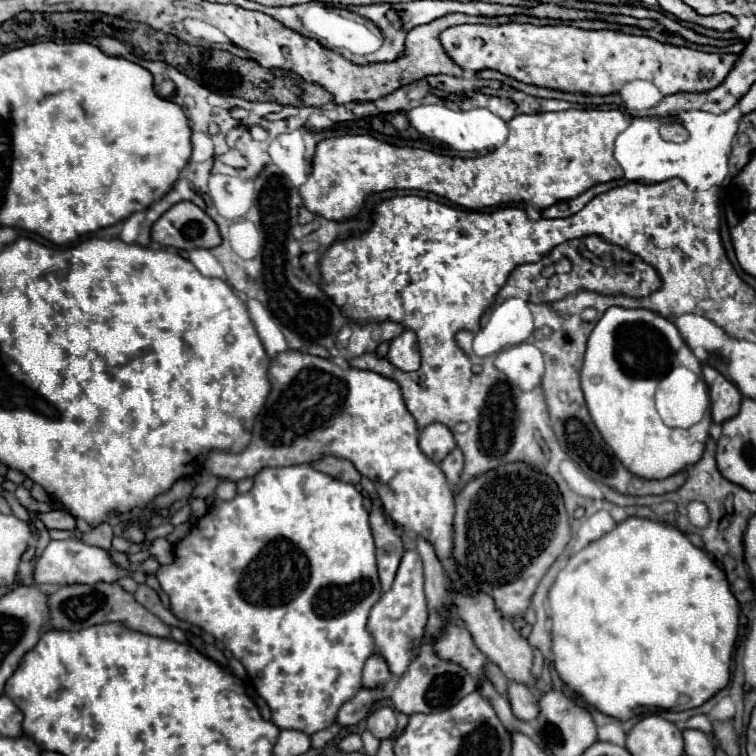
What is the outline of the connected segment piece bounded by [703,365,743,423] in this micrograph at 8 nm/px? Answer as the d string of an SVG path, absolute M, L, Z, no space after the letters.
M703 365L703 379L709 385L713 421L723 423L723 419L729 419L731 415L735 415L735 411L739 411L739 403L741 403L743 395L735 383L725 379L711 365Z

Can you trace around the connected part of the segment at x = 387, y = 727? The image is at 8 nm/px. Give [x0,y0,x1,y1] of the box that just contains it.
[367,707,397,739]

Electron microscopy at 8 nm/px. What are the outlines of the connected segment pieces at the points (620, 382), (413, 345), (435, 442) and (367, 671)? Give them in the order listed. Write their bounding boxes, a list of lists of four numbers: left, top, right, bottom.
[[581,307,711,479],[387,329,419,371],[419,423,457,463],[363,653,391,687]]

